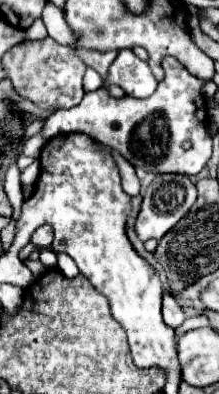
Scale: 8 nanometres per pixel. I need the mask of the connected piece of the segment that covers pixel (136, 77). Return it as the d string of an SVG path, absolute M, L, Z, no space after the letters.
M131 49L119 51L117 59L109 67L109 83L119 85L131 97L147 97L155 91L155 77L147 61L141 61Z

